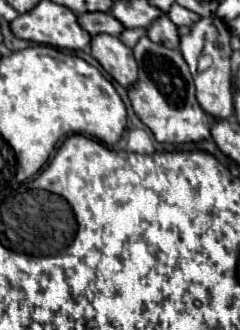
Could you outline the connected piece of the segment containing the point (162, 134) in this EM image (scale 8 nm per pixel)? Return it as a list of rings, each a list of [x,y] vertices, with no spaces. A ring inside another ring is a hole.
[[[147,36],[139,38],[133,52],[139,64],[139,80],[129,90],[131,106],[139,120],[153,132],[155,140],[169,144],[209,140],[211,118],[201,110],[199,102],[195,100],[195,84],[181,52],[155,44]]]

